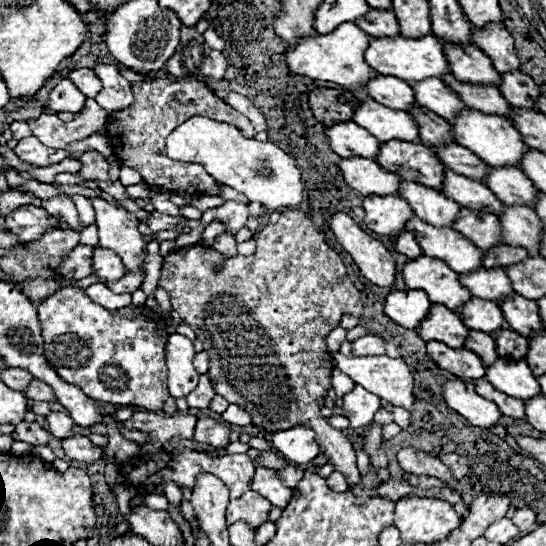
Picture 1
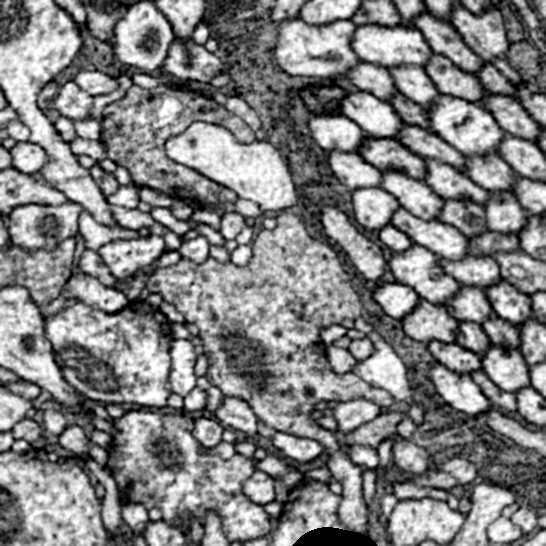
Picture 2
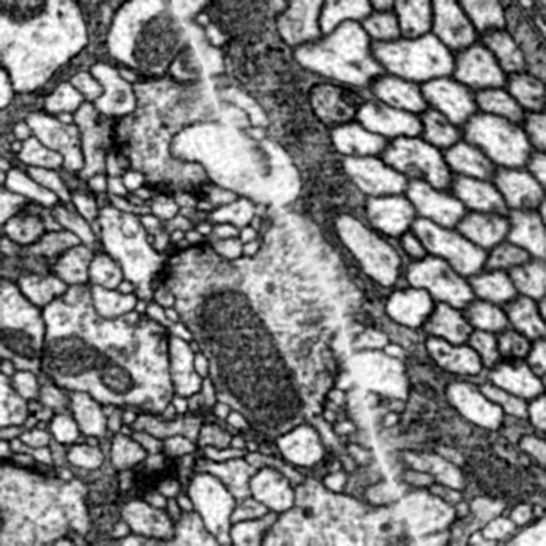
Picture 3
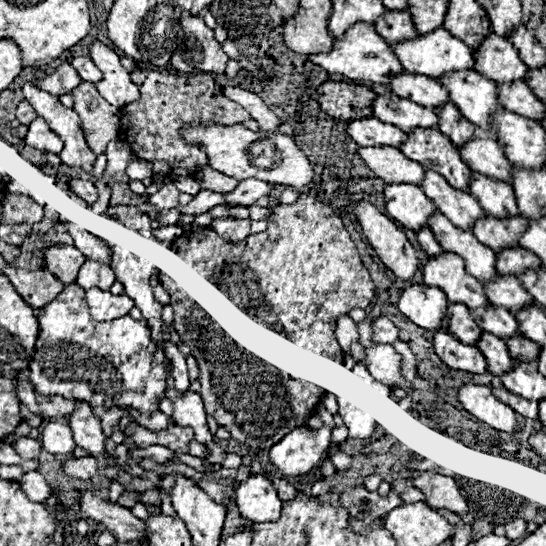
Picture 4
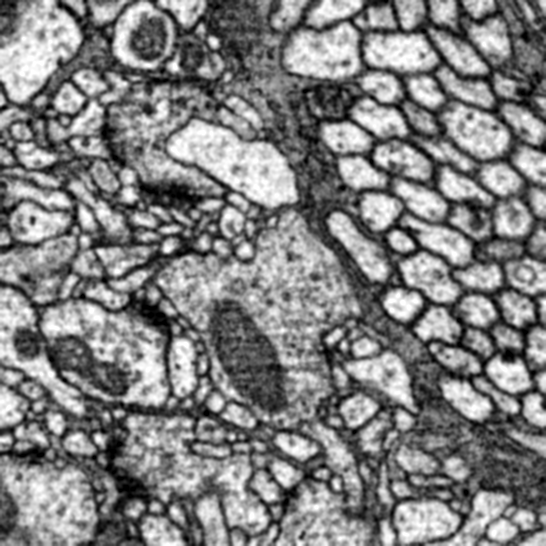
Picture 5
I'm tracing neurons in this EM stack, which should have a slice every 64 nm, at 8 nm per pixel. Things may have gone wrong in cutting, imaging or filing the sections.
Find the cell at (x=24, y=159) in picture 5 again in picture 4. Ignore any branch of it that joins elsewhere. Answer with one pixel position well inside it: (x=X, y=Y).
(x=39, y=138)

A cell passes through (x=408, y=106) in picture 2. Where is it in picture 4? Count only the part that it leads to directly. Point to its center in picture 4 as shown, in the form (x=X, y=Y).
(x=451, y=122)

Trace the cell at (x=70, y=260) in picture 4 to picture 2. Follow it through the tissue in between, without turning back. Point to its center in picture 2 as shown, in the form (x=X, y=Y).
(x=95, y=266)

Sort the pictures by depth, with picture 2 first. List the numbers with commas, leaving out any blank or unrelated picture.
2, 5, 1, 3, 4

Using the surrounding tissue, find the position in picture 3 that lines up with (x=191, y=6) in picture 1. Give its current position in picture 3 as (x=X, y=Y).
(x=187, y=3)

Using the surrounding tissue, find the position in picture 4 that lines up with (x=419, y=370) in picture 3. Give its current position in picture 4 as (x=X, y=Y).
(x=425, y=366)

